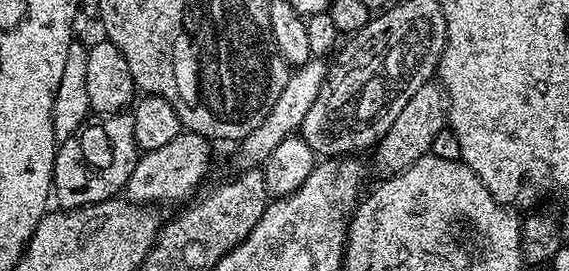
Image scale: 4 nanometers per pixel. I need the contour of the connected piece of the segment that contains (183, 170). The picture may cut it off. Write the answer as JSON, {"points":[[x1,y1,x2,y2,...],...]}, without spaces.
{"points":[[180,132,173,136,173,140,169,140,169,144,161,144,161,148,146,151,133,168,133,176,129,176,126,197,132,203,182,203,186,194,196,193,195,185,206,176,207,169,211,166,211,146,212,139,200,134]]}

